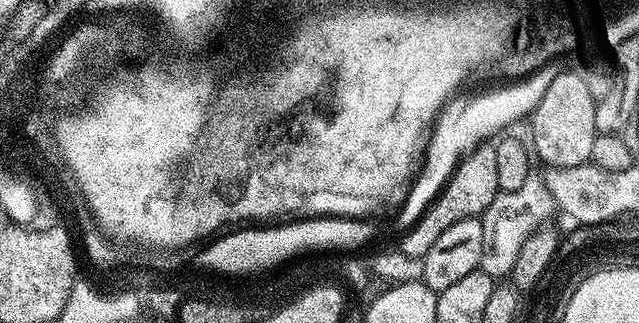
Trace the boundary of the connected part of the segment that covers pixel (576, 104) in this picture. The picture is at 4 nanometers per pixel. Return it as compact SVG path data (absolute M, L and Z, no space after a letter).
M567 69L556 77L531 114L533 121L531 147L536 158L538 155L549 167L578 167L589 163L592 145L595 144L599 134L595 125L596 108L597 100L591 97L591 92L587 89L584 74L576 75L573 69Z

